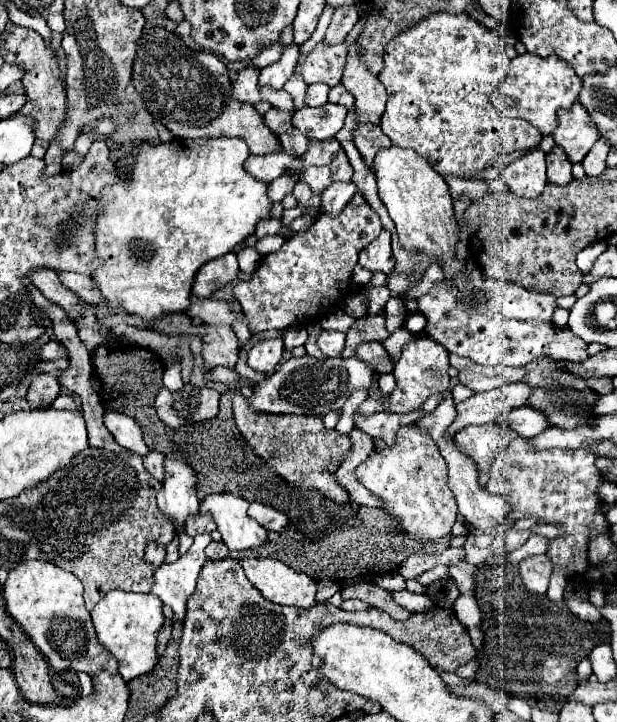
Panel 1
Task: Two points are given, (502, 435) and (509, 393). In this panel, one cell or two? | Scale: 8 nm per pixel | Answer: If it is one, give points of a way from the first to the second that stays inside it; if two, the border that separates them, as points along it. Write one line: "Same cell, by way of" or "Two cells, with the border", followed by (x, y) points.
Two cells, with the border (455, 435), (466, 426), (482, 425), (487, 424), (488, 422), (500, 421)

